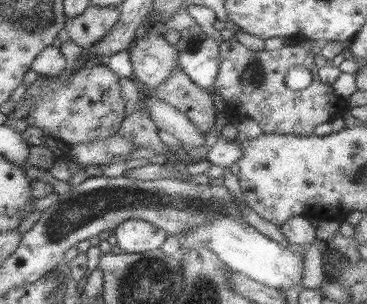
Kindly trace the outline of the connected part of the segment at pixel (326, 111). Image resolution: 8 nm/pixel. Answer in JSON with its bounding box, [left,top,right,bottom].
[213,37,339,135]

